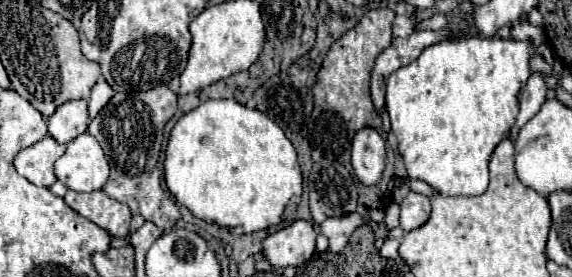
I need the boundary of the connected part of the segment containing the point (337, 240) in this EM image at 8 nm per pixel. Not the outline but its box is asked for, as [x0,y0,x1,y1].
[321,214,369,254]

